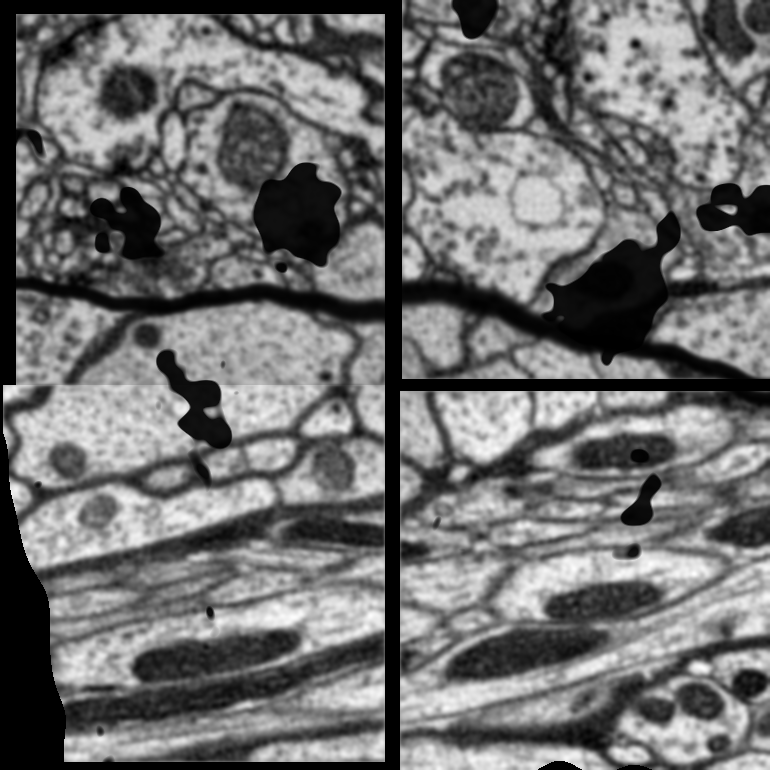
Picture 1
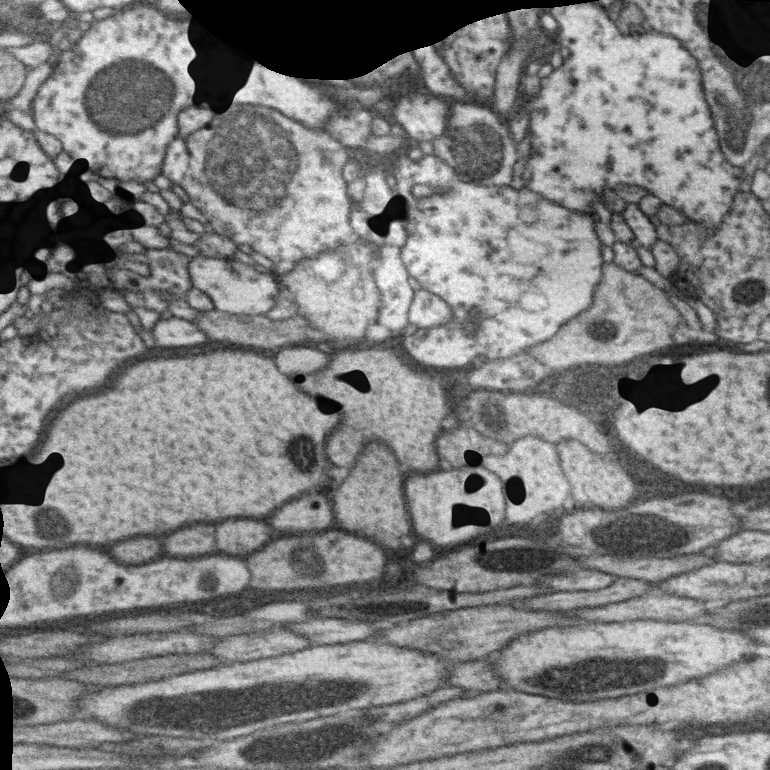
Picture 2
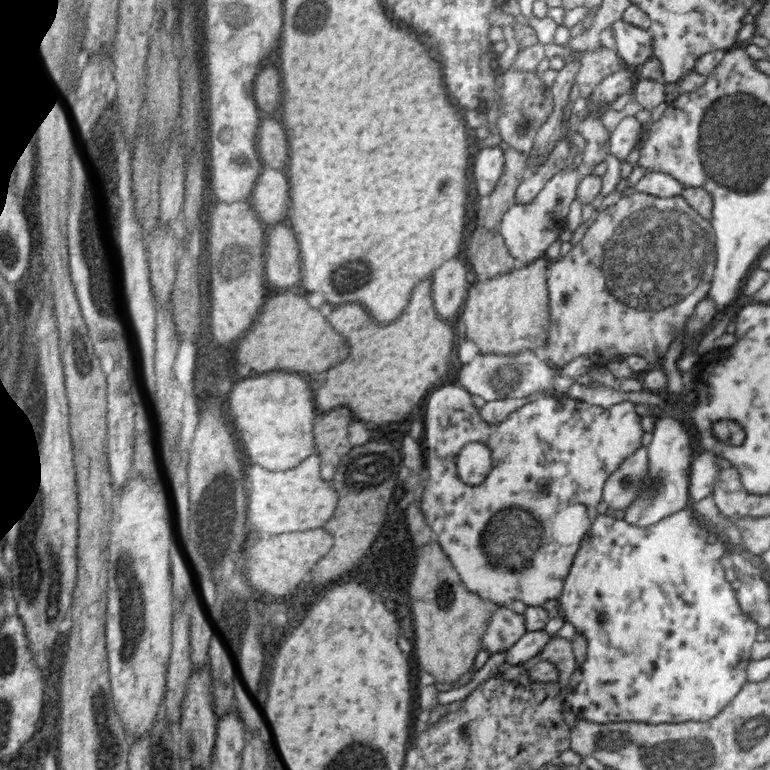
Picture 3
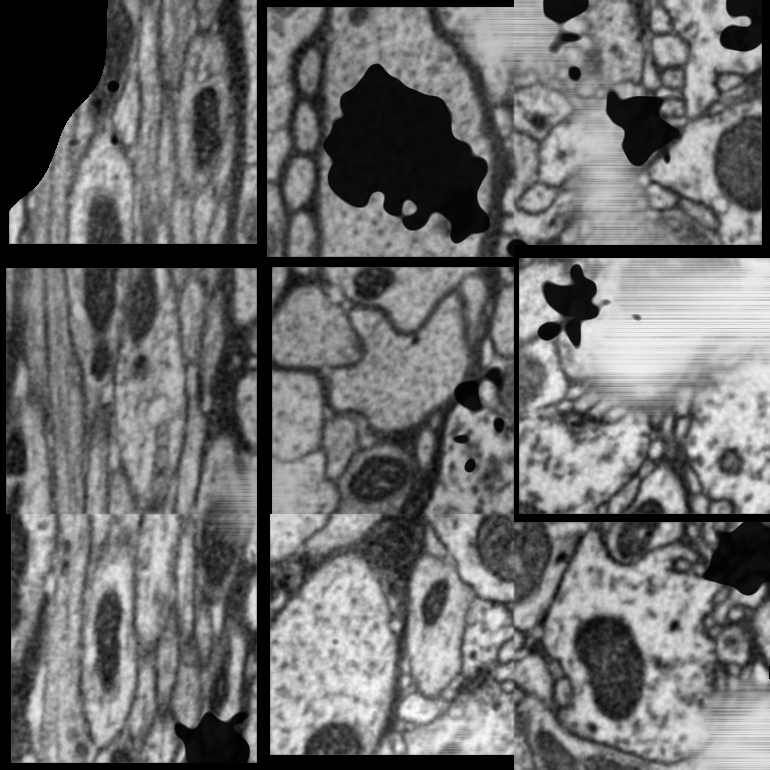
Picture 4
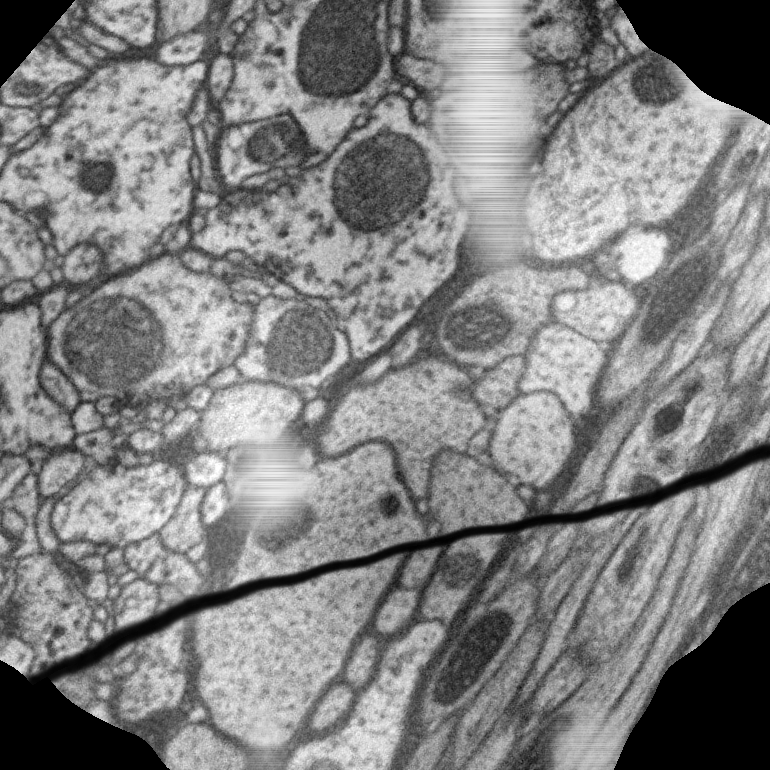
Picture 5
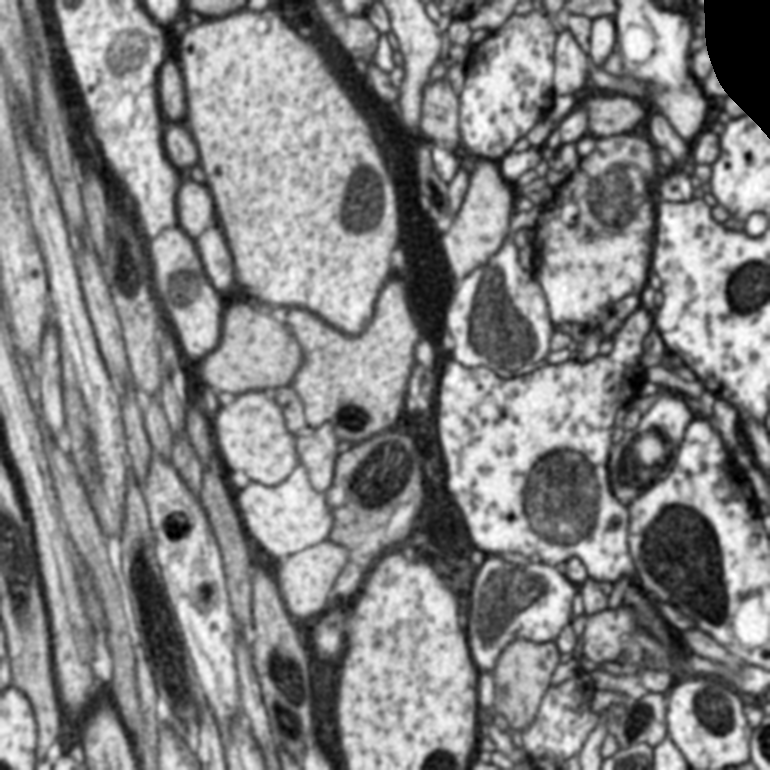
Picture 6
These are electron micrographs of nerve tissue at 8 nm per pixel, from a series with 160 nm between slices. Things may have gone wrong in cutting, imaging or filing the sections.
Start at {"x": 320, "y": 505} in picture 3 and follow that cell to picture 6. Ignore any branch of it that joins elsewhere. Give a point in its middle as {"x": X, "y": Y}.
{"x": 284, "y": 519}

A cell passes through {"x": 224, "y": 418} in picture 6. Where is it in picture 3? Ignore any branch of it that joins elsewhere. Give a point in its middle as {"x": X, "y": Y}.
{"x": 272, "y": 413}

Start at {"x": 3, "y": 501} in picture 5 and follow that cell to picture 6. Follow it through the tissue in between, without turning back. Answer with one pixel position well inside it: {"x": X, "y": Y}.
{"x": 602, "y": 33}

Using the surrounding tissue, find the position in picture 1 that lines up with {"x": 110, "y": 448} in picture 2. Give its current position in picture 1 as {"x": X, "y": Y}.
{"x": 125, "y": 390}

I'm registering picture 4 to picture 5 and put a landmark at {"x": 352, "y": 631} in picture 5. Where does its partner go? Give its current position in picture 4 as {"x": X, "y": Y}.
{"x": 318, "y": 132}

